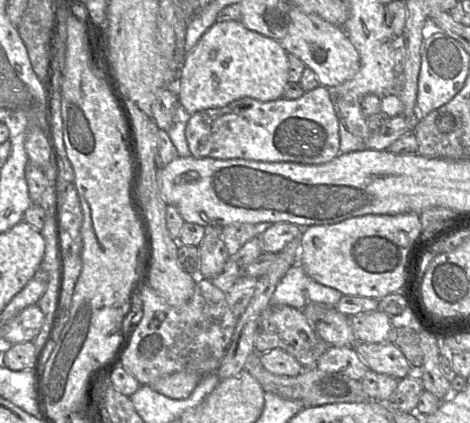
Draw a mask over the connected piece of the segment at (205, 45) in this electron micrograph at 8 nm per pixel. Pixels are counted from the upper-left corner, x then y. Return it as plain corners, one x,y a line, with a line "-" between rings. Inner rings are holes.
240,20
216,21
185,55
177,79
176,94
184,116
210,108
225,107
243,97
262,102
273,101
283,98
289,82
288,73
287,52
279,41
248,29

